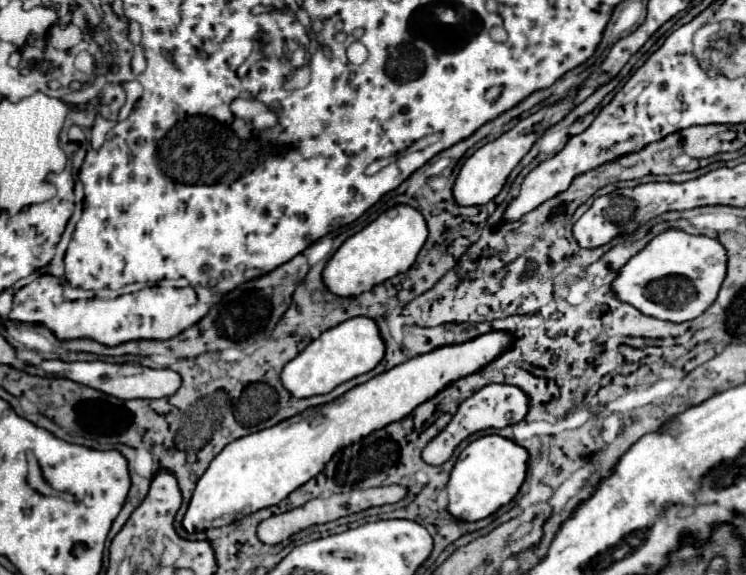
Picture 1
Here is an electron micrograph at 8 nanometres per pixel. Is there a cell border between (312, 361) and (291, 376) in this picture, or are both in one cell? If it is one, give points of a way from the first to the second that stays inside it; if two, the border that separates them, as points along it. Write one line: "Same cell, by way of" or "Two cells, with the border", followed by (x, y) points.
Same cell, by way of (300, 364)

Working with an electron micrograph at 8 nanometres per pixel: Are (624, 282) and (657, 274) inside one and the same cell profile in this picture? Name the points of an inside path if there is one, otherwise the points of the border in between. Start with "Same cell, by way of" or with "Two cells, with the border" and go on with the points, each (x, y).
Same cell, by way of (640, 276)

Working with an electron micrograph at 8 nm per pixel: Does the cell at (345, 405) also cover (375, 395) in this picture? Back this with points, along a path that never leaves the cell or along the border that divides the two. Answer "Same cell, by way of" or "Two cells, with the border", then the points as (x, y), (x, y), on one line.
Same cell, by way of (361, 401)

